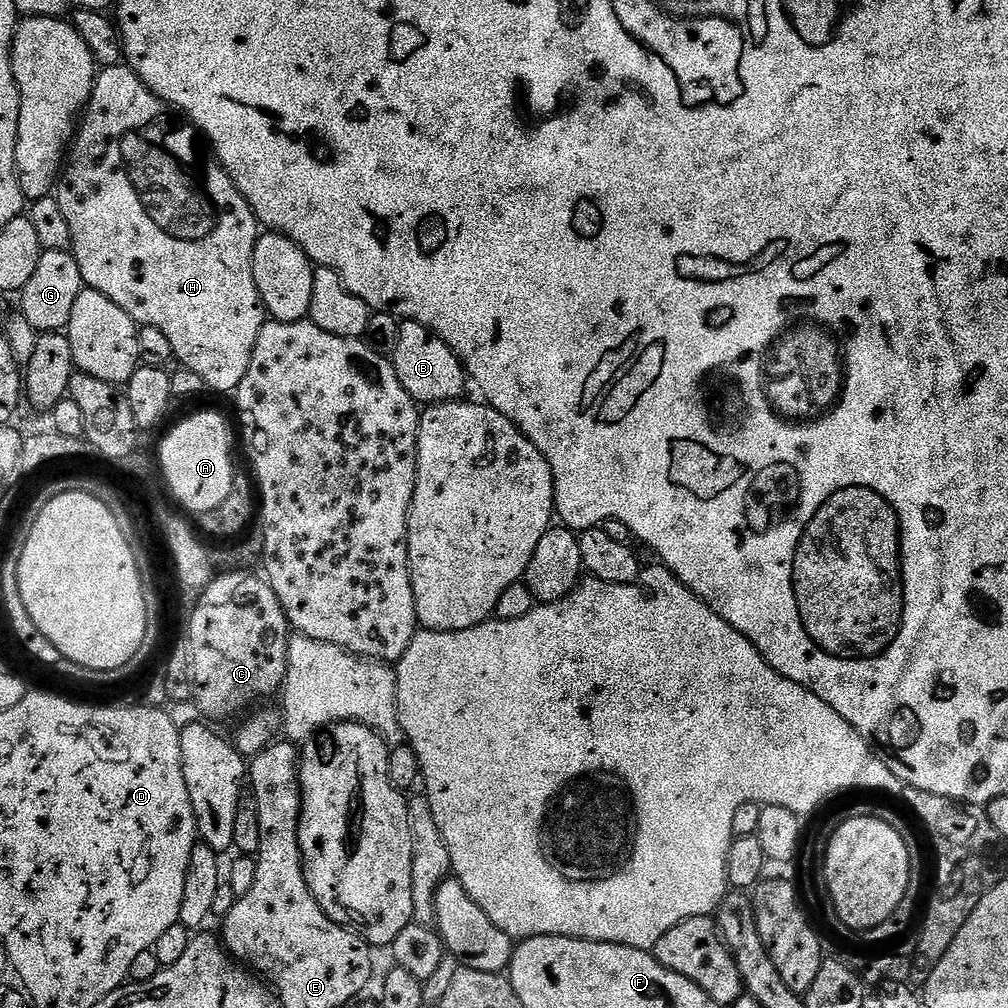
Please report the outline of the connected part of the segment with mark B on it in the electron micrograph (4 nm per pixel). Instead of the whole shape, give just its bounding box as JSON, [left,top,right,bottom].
[391,320,466,406]

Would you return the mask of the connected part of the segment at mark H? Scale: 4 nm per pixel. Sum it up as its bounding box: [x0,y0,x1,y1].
[54,63,266,393]

